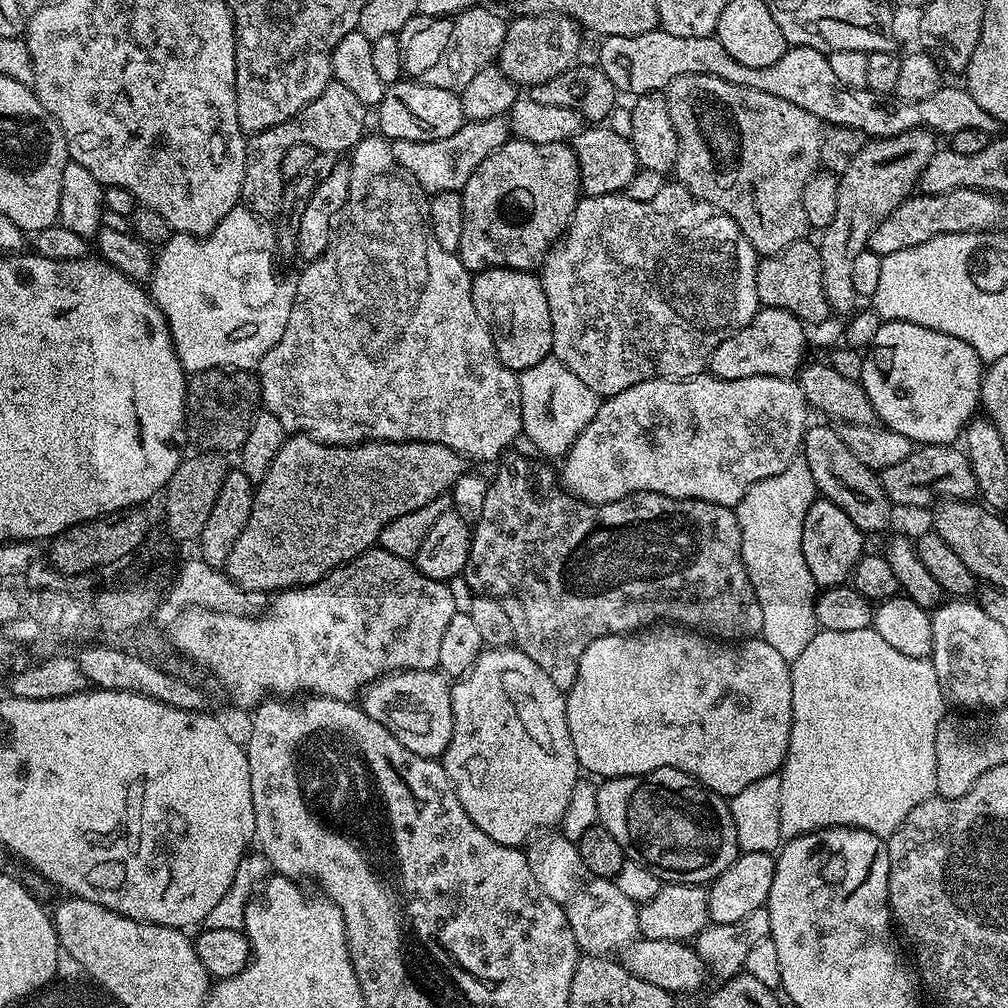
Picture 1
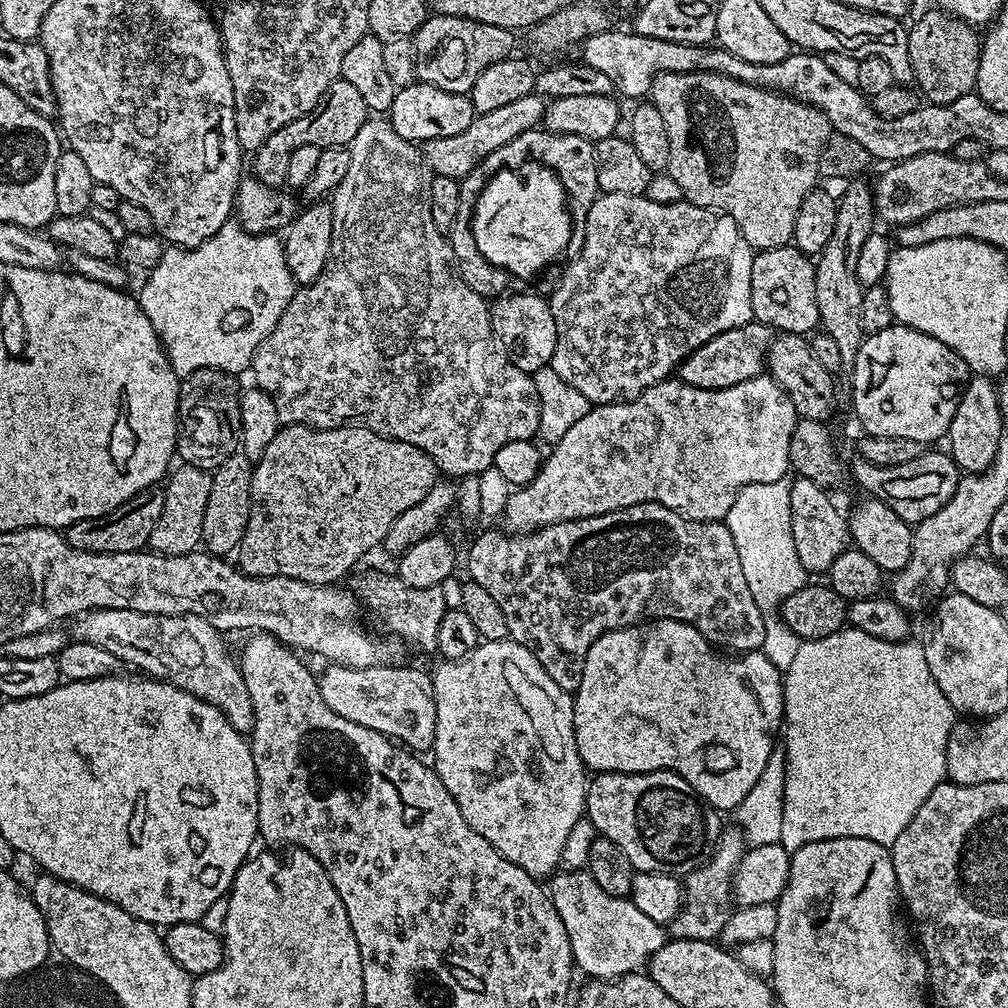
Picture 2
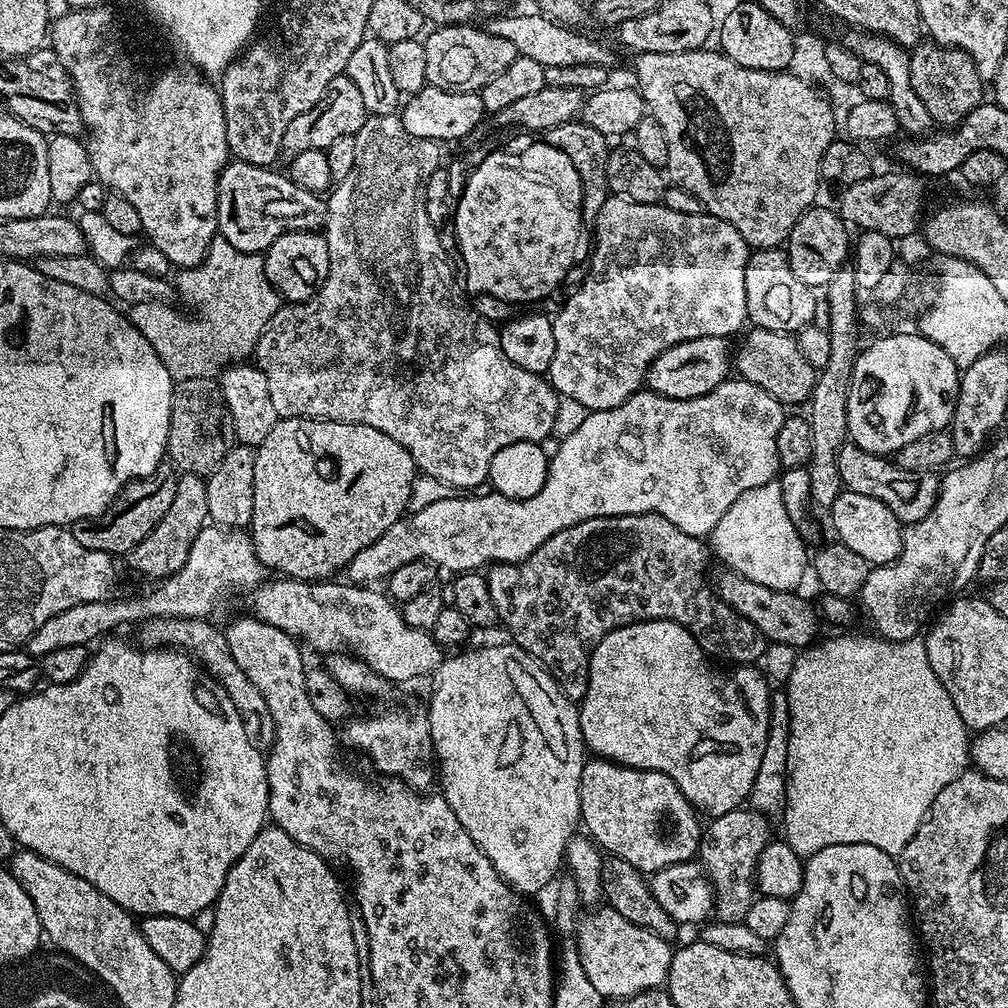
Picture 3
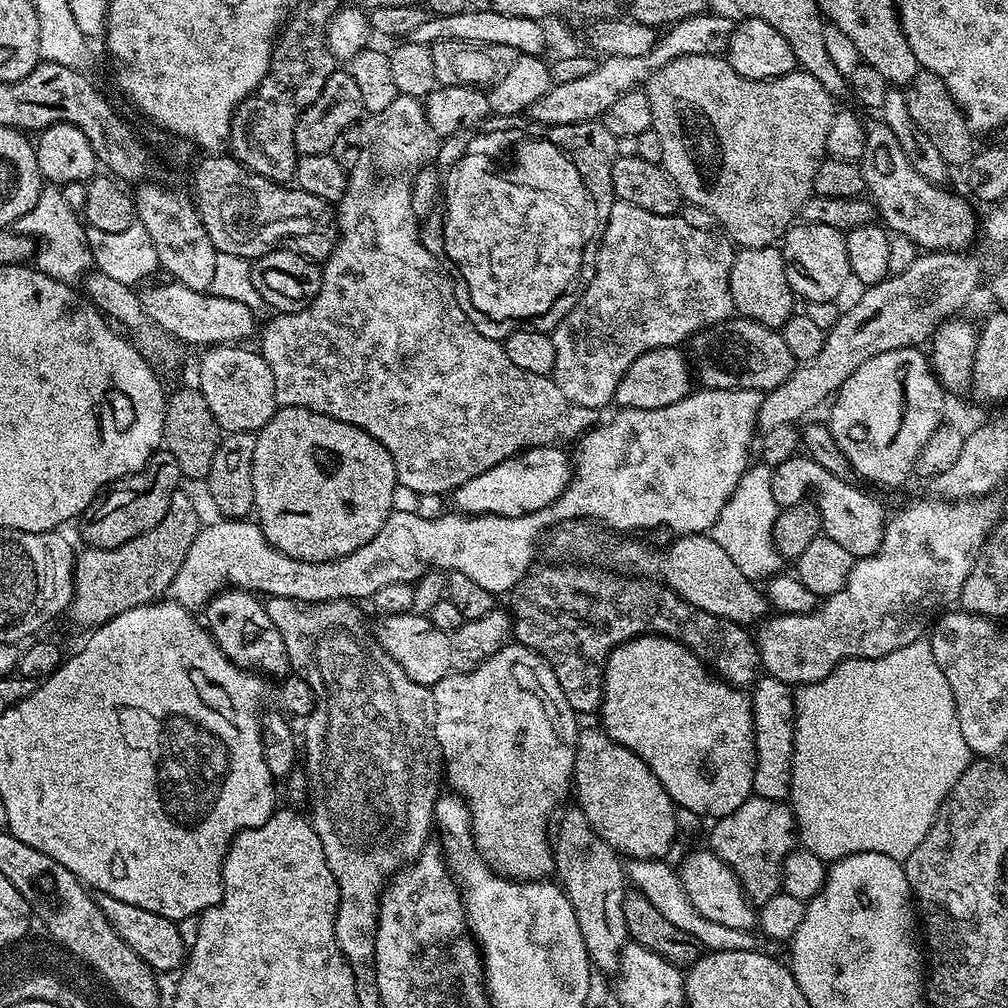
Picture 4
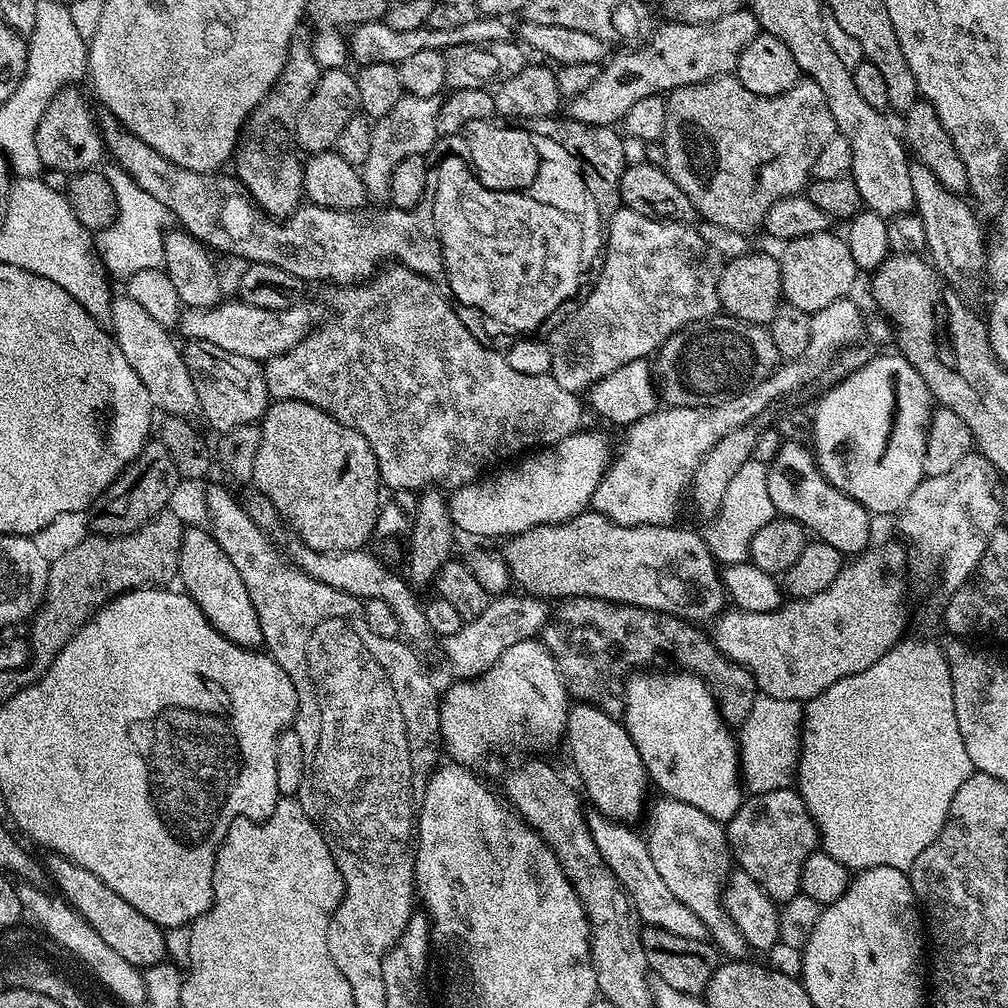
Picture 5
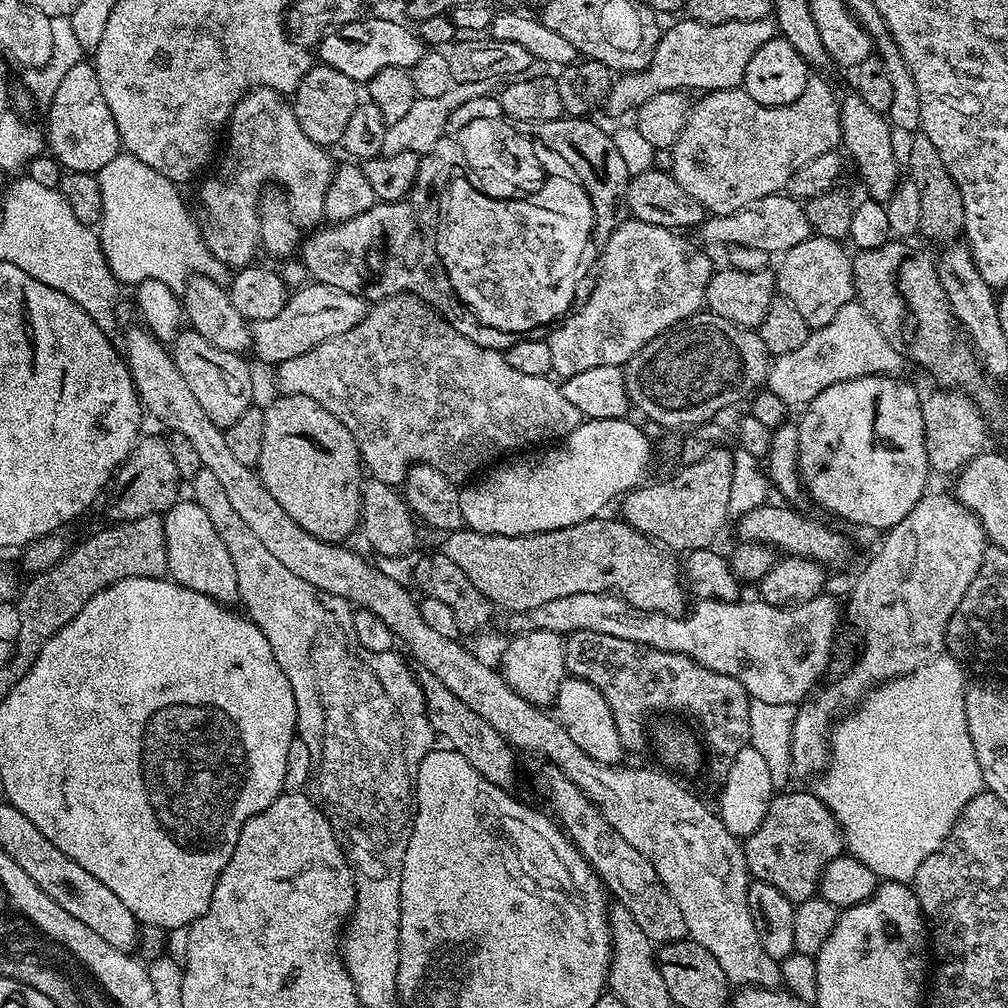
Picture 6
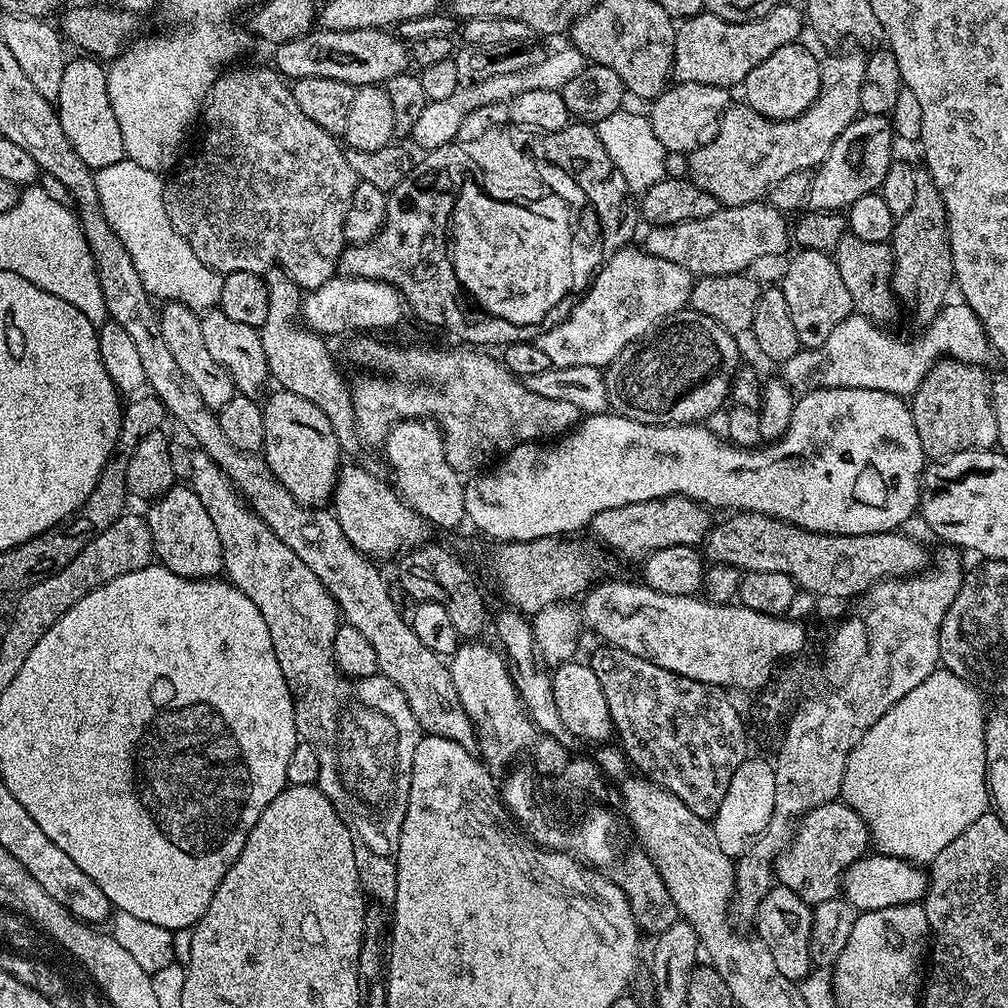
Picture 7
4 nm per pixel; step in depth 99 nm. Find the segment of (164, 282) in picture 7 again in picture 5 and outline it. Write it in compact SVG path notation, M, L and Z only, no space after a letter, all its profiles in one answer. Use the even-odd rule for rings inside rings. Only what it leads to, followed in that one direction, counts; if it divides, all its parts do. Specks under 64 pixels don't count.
M109 166L103 169L103 173L114 190L116 217L111 226L95 233L94 237L96 253L109 277L127 278L137 274L138 270L161 267L164 262L164 233L170 224L170 213L166 206L162 206L158 198L146 194L146 190L142 190L142 186L138 186L138 182L134 182L130 174L126 174L126 170Z

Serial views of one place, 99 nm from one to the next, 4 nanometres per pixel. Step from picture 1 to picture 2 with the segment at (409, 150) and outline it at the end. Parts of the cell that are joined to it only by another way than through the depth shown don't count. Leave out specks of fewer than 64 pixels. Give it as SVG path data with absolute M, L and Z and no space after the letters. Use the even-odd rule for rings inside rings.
M531 94L517 98L498 110L477 115L470 122L470 126L462 130L462 134L450 134L450 138L423 141L424 160L433 168L431 171L435 175L461 181L468 177L474 166L478 166L487 156L494 154L494 150L506 146L524 131L535 129L543 119L545 107L546 101L543 96Z

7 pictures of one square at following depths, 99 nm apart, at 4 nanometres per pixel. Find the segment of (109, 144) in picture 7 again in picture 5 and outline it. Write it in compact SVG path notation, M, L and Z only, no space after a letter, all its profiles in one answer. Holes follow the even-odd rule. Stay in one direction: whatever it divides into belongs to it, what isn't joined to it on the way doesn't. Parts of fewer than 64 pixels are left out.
M69 86L54 94L38 122L37 150L44 168L62 170L69 174L87 172L95 169L99 165L96 163L100 156L105 155L104 139L100 137L97 117L94 112L92 116L92 108L80 90L79 87Z

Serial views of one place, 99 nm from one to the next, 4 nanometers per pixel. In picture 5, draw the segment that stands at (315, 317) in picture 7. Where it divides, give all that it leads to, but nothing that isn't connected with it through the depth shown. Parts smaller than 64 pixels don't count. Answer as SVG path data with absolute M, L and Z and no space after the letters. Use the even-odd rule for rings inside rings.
M241 300L223 301L213 308L185 309L178 330L186 340L204 340L230 353L261 362L292 349L311 331L310 314L299 304L286 310L265 310Z

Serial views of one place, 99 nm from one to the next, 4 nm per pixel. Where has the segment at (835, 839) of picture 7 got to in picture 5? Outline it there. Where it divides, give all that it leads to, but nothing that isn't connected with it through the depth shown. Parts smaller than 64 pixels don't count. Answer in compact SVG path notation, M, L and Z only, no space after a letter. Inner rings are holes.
M795 787L749 795L727 821L726 831L735 867L750 874L777 905L801 895L802 866L806 866L806 858L817 851L820 831Z

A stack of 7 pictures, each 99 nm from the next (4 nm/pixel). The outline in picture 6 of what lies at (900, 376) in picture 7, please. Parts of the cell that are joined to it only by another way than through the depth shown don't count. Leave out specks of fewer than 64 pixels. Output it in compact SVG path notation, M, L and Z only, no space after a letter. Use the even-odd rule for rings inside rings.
M858 302L842 306L834 314L834 322L812 330L796 350L775 357L768 365L767 391L778 394L783 404L806 406L822 390L838 382L857 380L863 376L895 376L903 373L906 361L903 356L882 338L882 330L874 326L870 314Z

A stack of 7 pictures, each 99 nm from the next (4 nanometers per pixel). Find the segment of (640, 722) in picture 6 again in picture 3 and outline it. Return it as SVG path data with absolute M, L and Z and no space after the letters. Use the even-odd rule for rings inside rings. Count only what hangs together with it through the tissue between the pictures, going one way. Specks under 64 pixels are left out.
M653 512L626 514L625 516L603 516L602 518L590 518L586 522L578 522L574 526L554 534L554 538L542 542L542 546L538 546L538 550L534 550L534 554L530 554L516 564L491 565L487 569L486 575L490 586L490 595L494 598L494 606L498 606L500 624L503 627L508 627L508 632L512 635L509 636L511 643L518 645L534 659L539 660L547 668L548 673L555 678L556 684L566 694L568 700L579 702L584 699L586 694L588 675L590 674L590 658L594 646L598 646L598 642L602 642L602 638L606 638L606 634L610 634L627 624L637 624L640 620L673 620L678 622L686 630L690 630L690 634L694 634L694 638L698 642L698 646L702 646L702 650L717 661L733 660L731 663L736 666L752 666L763 661L764 651L768 649L770 641L764 637L762 630L758 630L758 626L754 626L754 622L740 616L725 600L718 598L710 580L704 577L704 571L708 568L708 554L710 556L709 545L701 537L691 536L678 530L678 526L674 526L674 522L670 522Z

